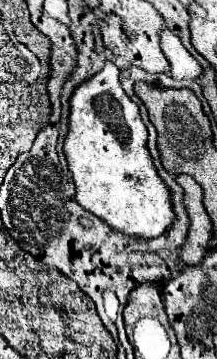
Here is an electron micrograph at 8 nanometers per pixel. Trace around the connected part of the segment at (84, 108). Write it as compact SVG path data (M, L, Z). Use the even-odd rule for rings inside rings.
M106 63L104 69L92 79L80 83L70 95L70 117L68 117L68 135L64 139L64 155L68 161L68 169L76 183L76 201L110 227L142 239L152 239L162 235L172 221L174 211L170 207L170 193L164 181L158 177L152 157L146 149L146 125L140 119L138 105L124 93L118 81L118 67L114 63Z

